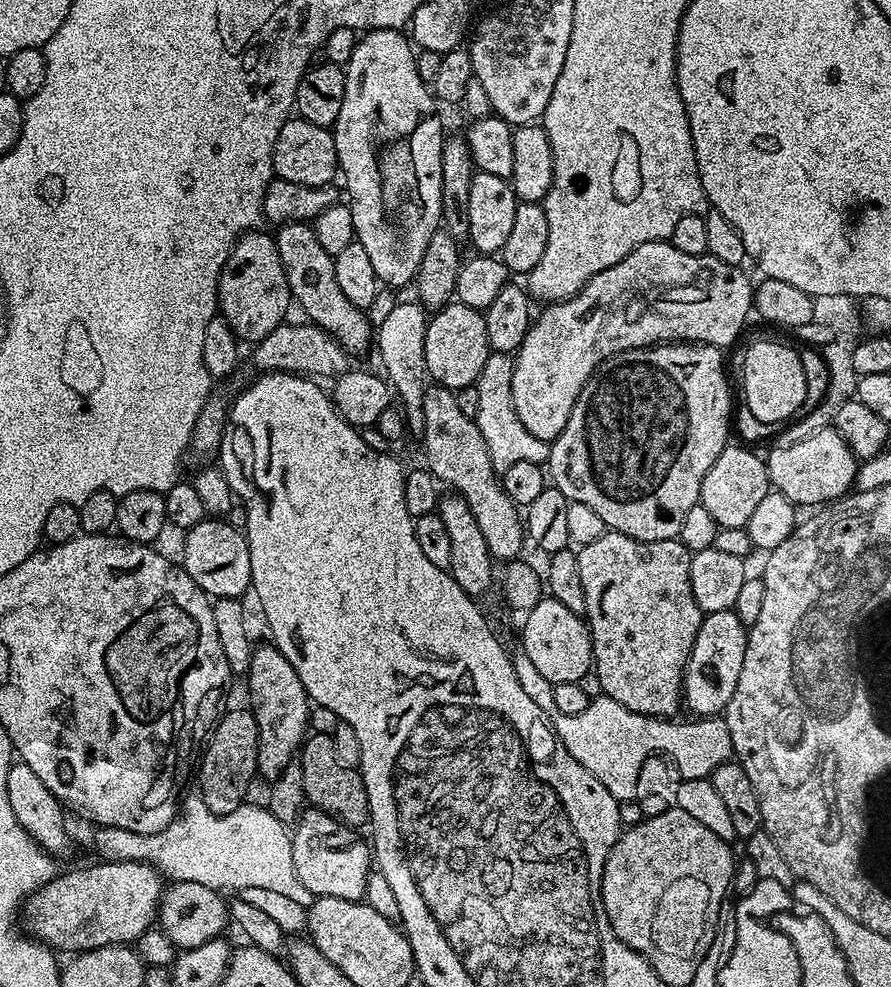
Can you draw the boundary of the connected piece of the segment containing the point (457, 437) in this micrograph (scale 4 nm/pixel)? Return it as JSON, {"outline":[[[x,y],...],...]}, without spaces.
{"outline":[[[439,386],[425,387],[422,422],[423,463],[428,471],[441,485],[449,484],[452,487],[449,489],[466,502],[470,514],[474,514],[474,522],[478,522],[478,527],[482,530],[482,538],[486,538],[486,546],[493,561],[509,562],[517,559],[524,544],[526,545],[526,529],[521,509],[510,502],[510,498],[506,498],[504,488],[500,485],[500,477],[492,468],[490,450],[486,450],[486,438],[482,438],[482,430],[478,430],[475,419],[458,410],[456,392]]]}

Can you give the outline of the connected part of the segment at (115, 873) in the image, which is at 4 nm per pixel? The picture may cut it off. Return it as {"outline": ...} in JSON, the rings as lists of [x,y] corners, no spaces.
{"outline":[[[138,862],[95,863],[89,868],[76,868],[73,872],[61,871],[49,884],[24,901],[22,924],[29,937],[61,953],[79,954],[111,944],[131,945],[146,929],[153,927],[162,895],[160,873],[150,865]]]}

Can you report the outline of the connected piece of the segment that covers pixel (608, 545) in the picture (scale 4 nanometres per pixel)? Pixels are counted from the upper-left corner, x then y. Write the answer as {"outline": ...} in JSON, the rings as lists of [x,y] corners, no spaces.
{"outline":[[[611,530],[601,531],[601,536],[593,538],[589,544],[584,544],[578,548],[576,557],[578,558],[578,570],[582,573],[582,594],[586,594],[586,610],[584,616],[588,625],[588,633],[592,636],[592,663],[599,681],[603,695],[614,698],[614,702],[622,702],[626,710],[634,710],[634,714],[643,716],[659,716],[661,718],[675,717],[676,711],[682,708],[682,693],[684,691],[684,671],[688,665],[688,659],[694,646],[694,638],[698,638],[698,626],[704,621],[705,613],[701,612],[698,602],[692,593],[690,586],[690,562],[692,553],[688,547],[679,540],[655,540],[646,542],[645,540],[635,540],[621,532]]]}

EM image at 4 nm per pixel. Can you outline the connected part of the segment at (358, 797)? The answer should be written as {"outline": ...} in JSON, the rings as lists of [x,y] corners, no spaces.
{"outline":[[[327,731],[314,732],[305,739],[298,752],[305,801],[315,811],[330,814],[350,828],[359,829],[360,824],[367,825],[370,820],[368,815],[370,802],[363,778],[357,769],[342,766],[342,762],[338,762],[338,753],[334,750],[334,742]]]}

